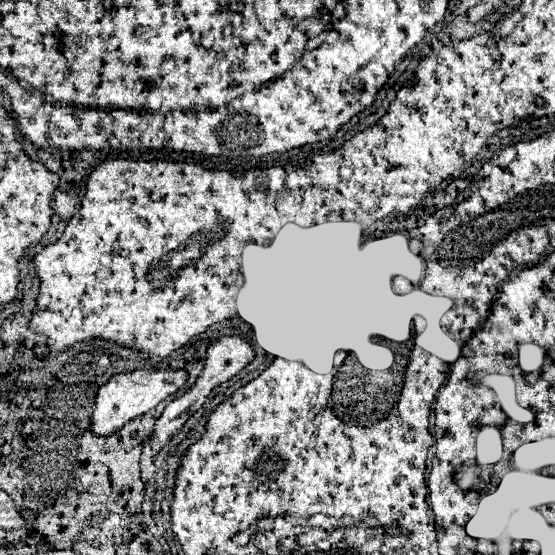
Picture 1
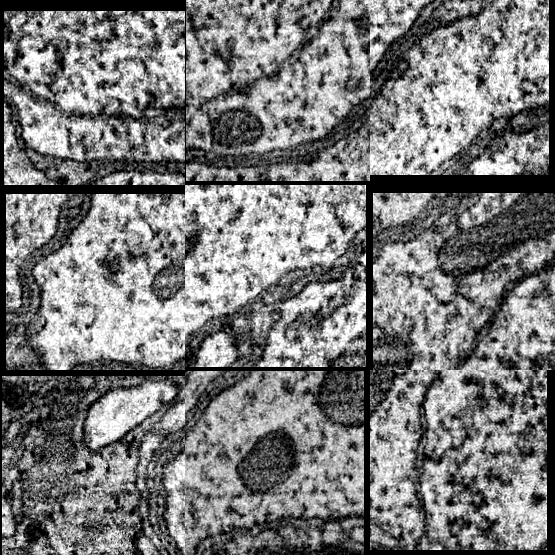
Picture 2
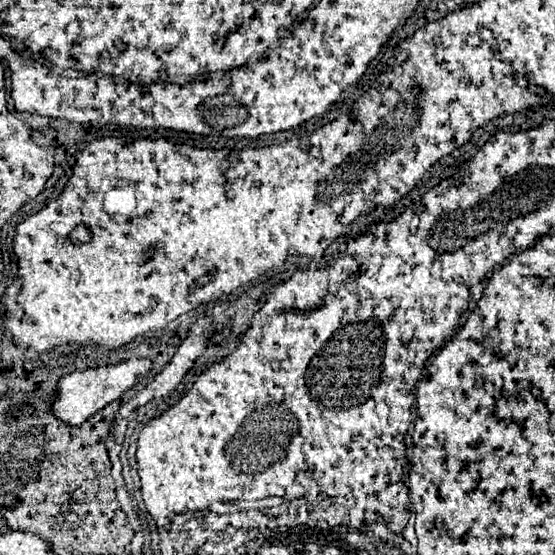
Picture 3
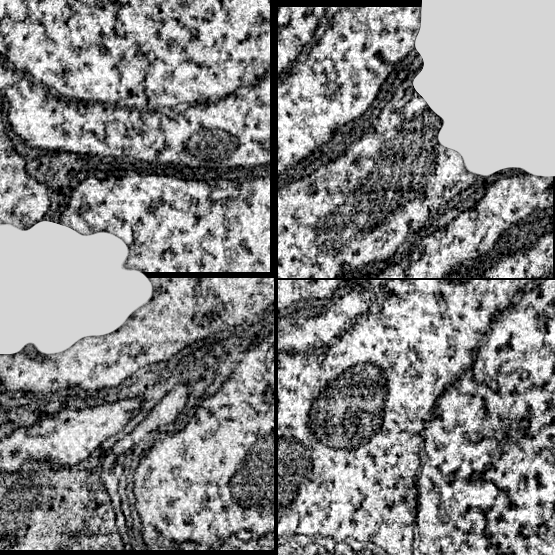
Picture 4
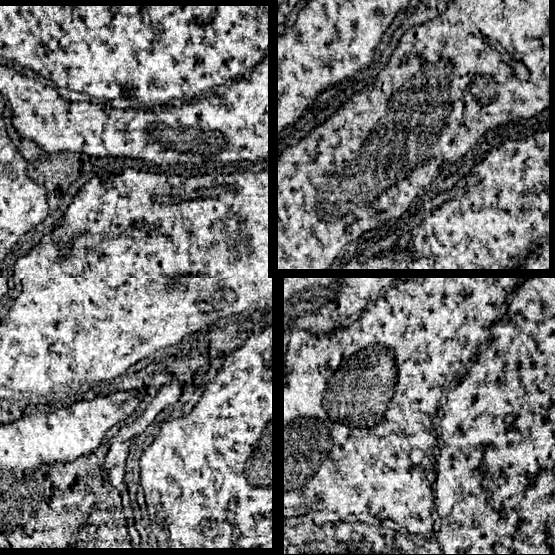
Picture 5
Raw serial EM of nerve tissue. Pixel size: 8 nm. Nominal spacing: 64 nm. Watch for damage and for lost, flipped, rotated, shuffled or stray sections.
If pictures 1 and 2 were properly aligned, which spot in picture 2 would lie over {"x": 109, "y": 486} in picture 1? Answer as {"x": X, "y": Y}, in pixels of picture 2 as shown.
{"x": 110, "y": 491}

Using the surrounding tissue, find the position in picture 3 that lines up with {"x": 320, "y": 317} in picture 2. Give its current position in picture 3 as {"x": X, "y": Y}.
{"x": 310, "y": 302}

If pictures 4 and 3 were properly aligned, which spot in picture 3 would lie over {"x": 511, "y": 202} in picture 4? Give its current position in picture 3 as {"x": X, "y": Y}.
{"x": 508, "y": 160}

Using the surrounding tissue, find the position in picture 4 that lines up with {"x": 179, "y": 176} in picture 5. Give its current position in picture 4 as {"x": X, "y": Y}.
{"x": 177, "y": 178}

